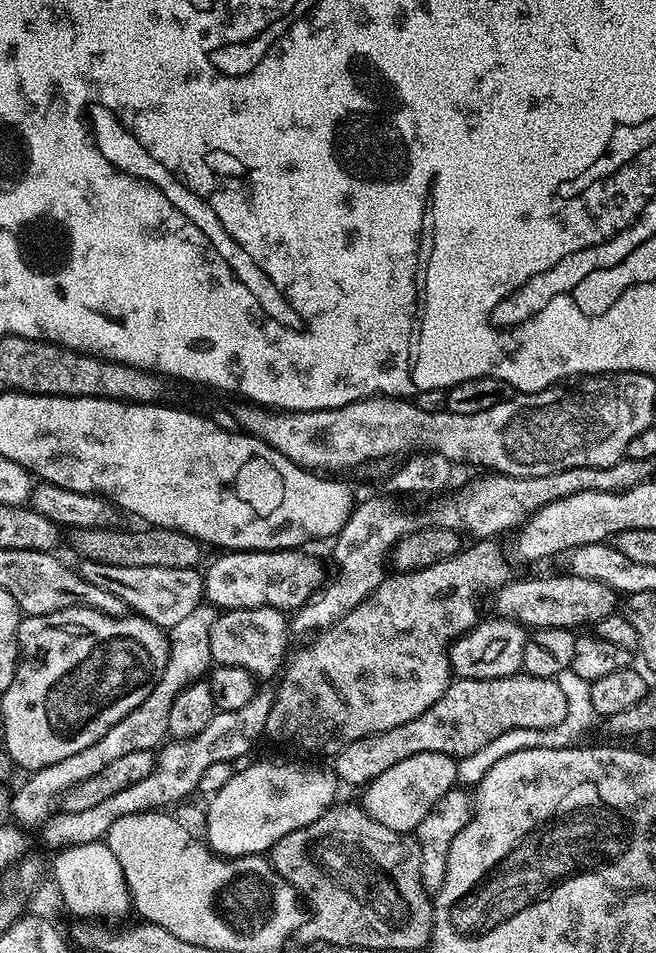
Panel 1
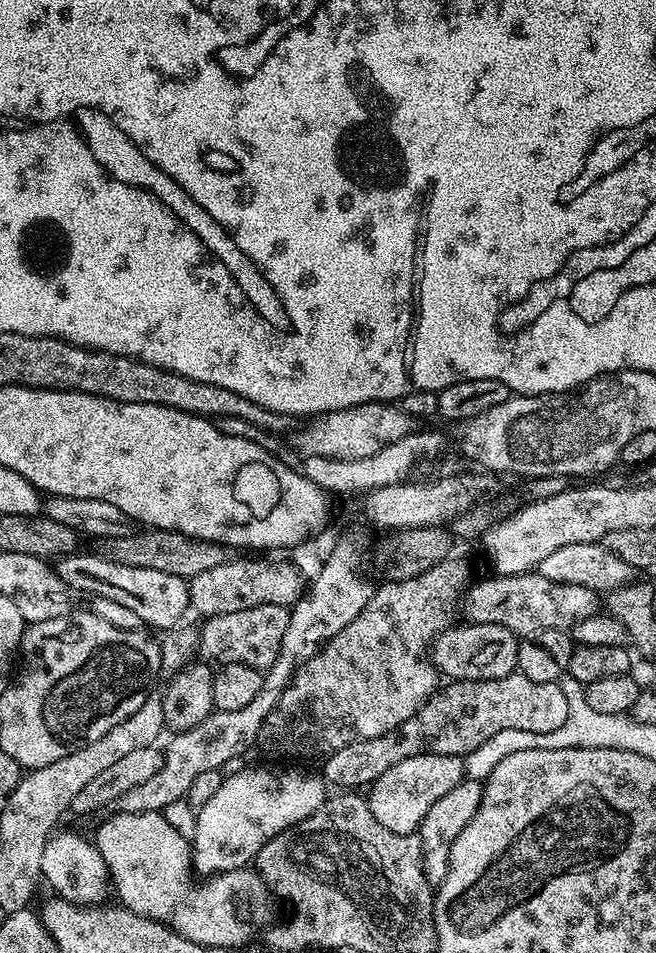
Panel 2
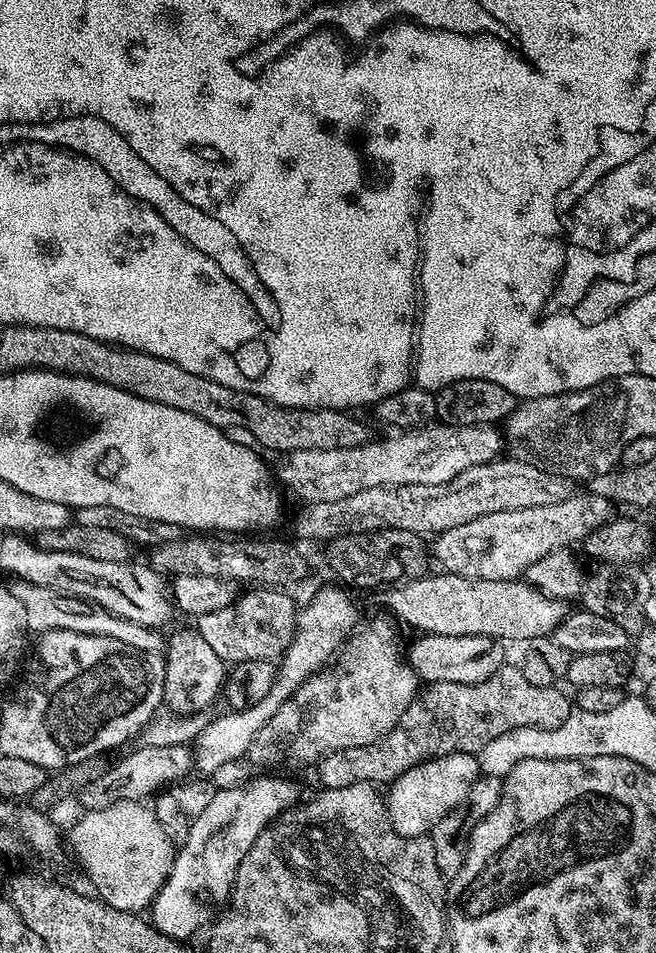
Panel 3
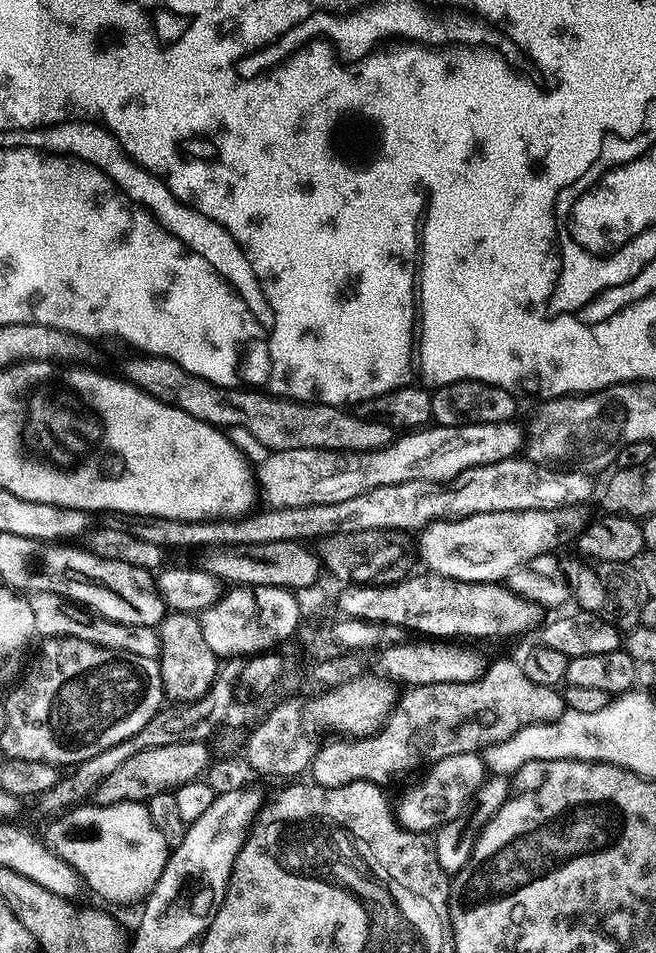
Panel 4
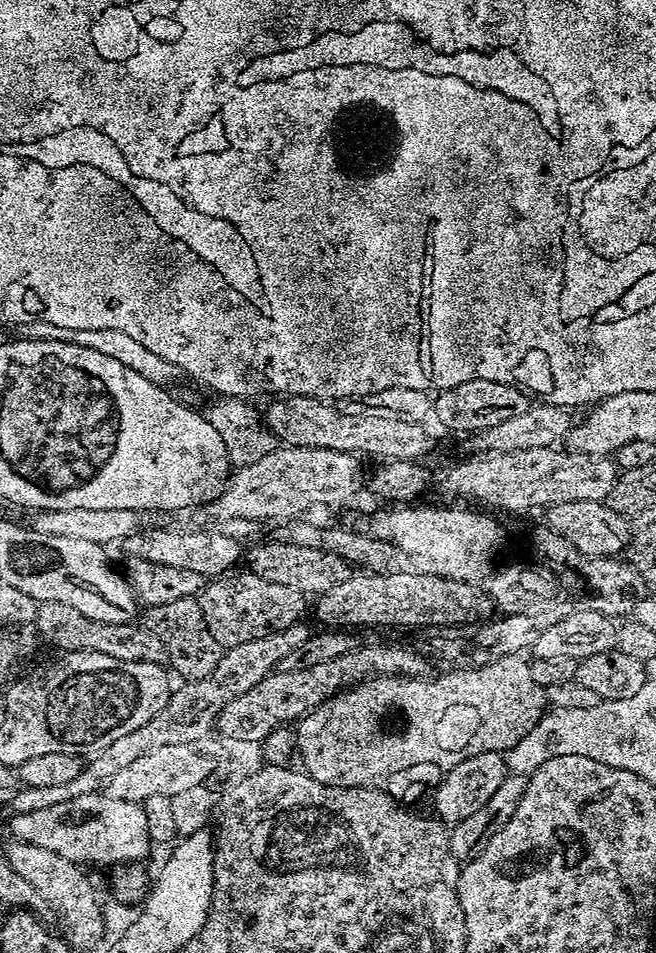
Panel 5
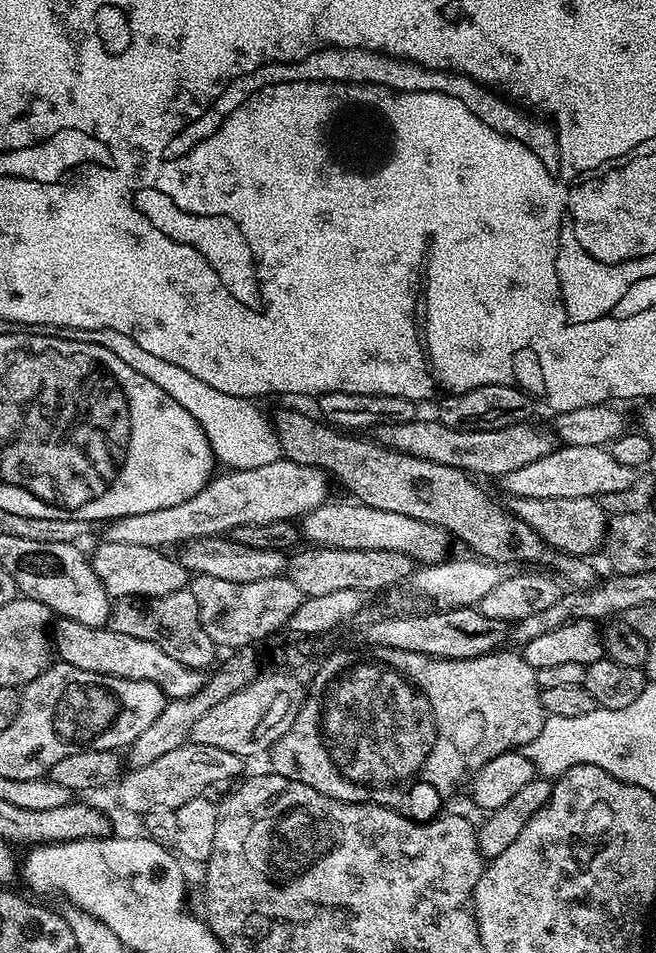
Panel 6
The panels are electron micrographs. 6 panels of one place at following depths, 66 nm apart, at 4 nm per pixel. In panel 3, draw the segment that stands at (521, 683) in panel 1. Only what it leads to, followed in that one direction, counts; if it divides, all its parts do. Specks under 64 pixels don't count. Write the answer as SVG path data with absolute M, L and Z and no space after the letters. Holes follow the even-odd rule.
M505 666L477 684L455 684L442 682L428 684L427 687L410 702L404 711L399 725L390 729L384 737L375 744L361 748L346 748L340 752L332 752L319 761L321 785L324 788L341 788L351 784L370 784L387 786L396 780L403 772L410 770L415 764L423 760L430 760L433 756L445 756L455 752L470 752L478 754L486 742L494 742L498 734L506 734L515 728L557 728L566 722L566 718L574 711L574 704L560 693L559 687L533 686L522 675L522 670L515 666Z

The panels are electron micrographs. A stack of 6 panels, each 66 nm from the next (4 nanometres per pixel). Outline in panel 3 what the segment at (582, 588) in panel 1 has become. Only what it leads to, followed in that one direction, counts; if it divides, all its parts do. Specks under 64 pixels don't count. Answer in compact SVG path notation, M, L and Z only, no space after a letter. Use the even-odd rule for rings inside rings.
M425 574L385 591L385 606L393 608L420 634L493 636L498 642L519 642L551 636L570 611L563 599L547 596L520 578L475 580L469 576L432 575Z

